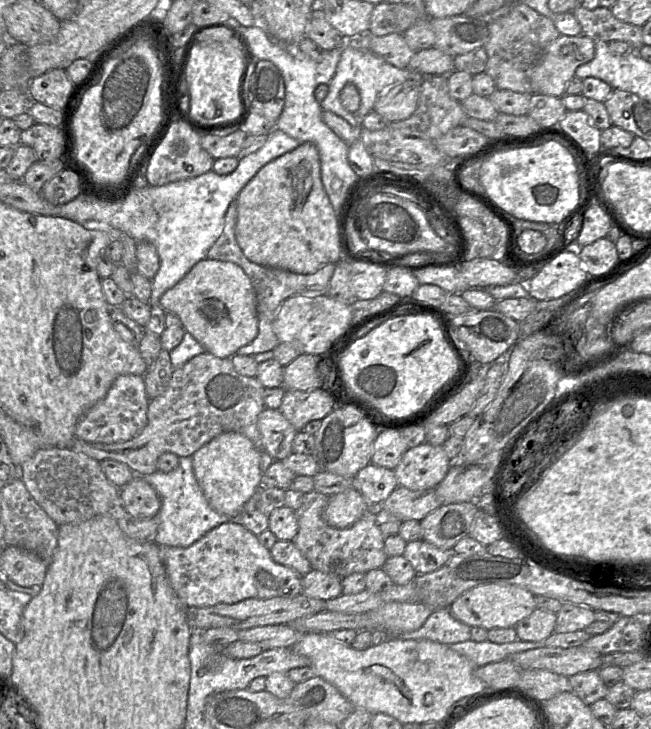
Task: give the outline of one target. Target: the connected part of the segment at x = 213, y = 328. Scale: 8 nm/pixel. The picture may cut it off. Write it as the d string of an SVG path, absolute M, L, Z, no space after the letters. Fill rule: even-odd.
M204 259L172 288L163 293L159 305L175 313L185 332L219 358L231 358L258 334L256 294L242 268L231 262Z

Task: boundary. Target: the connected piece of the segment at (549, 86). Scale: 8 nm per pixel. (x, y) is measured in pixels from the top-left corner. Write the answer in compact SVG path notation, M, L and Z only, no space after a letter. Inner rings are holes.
M584 34L579 36L561 35L543 51L539 61L530 70L532 93L561 98L576 69L591 61L595 56L595 41Z

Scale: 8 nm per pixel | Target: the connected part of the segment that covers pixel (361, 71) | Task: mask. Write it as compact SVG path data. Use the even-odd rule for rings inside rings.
M345 44L342 48L342 53L336 68L336 72L328 84L328 94L320 105L323 111L332 112L344 119L351 126L361 128L361 121L369 112L373 110L378 97L386 89L396 83L402 83L411 79L423 79L425 76L426 75L417 75L408 69L397 68L369 51L360 51ZM347 83L354 84L357 87L360 95L359 109L353 114L342 106L339 98L340 91Z

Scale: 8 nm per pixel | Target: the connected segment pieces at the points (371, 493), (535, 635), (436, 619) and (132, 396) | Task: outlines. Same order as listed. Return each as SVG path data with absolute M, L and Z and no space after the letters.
M372 463L357 473L352 479L352 484L371 506L380 506L399 486L394 469Z
M540 608L515 625L517 638L522 641L543 642L554 633L556 613Z
M449 608L437 609L417 630L399 636L404 639L429 639L446 645L470 640L471 626L457 620Z
M120 375L115 379L105 397L79 419L75 427L75 436L91 443L110 444L128 441L146 425L148 402L143 376Z

